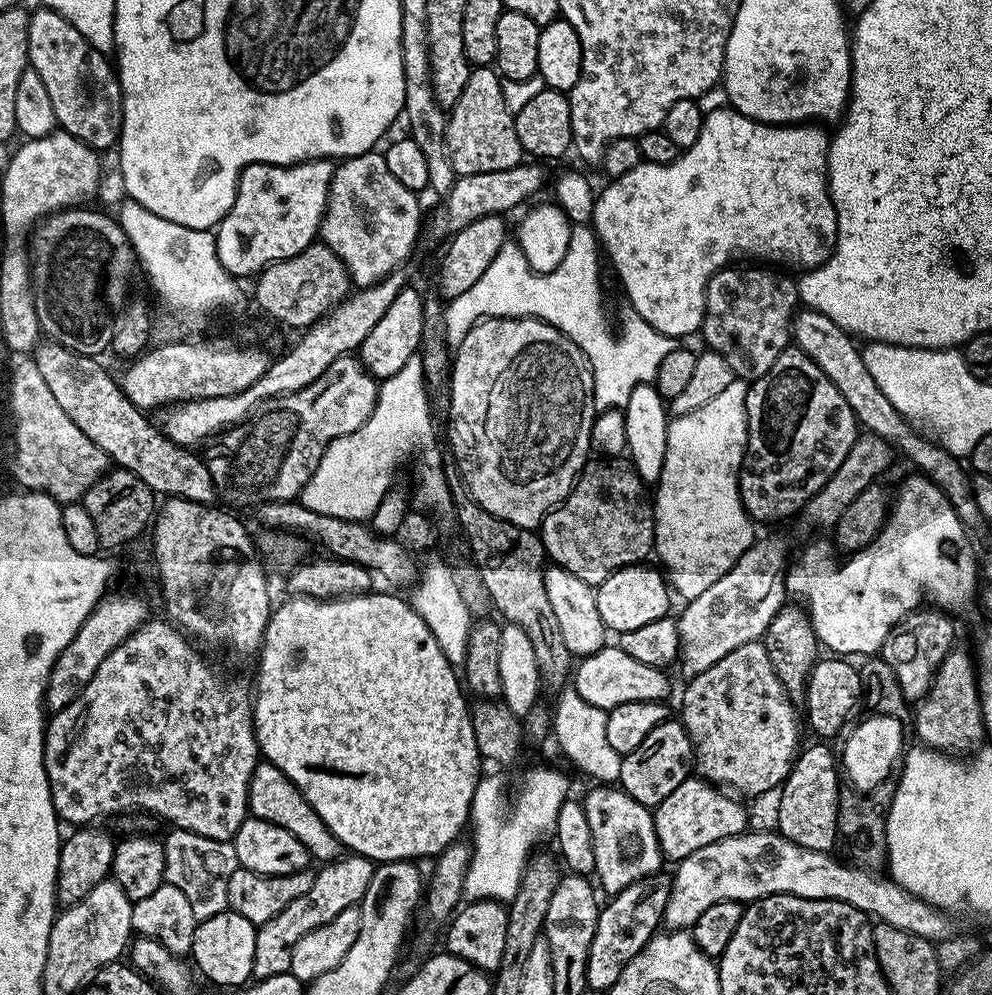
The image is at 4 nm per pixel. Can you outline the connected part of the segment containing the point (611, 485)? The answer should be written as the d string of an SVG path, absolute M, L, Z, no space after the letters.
M623 455L589 459L572 491L540 523L538 535L547 559L555 567L570 570L574 578L599 586L611 572L647 561L648 552L650 556L653 551L656 517L649 489L632 461Z

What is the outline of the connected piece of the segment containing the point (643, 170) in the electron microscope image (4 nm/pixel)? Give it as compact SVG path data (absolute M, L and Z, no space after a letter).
M725 106L705 115L702 122L702 134L698 134L698 142L694 146L683 149L680 157L669 164L649 164L641 162L634 170L626 170L626 174L609 179L604 189L599 189L592 205L590 227L596 234L603 255L612 263L624 292L628 295L631 311L641 316L654 330L667 336L683 338L693 332L699 333L700 324L704 320L704 291L715 272L720 271L729 263L731 256L749 256L752 262L767 262L772 266L784 263L785 269L800 268L811 270L825 264L832 256L836 246L836 208L832 205L832 195L828 192L828 146L829 133L824 133L823 127L812 122L801 122L781 126L764 124L760 120L751 120L731 106Z

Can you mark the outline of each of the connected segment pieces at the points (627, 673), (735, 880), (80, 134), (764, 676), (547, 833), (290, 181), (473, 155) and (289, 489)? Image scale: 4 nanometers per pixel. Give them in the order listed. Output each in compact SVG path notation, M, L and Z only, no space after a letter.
M605 646L602 650L583 657L575 665L574 687L577 694L586 698L586 702L590 702L590 706L598 706L605 710L617 708L626 702L646 702L647 700L664 702L669 699L667 697L668 678L665 674L664 668L655 668L646 662L638 662L638 658L630 658L630 654L626 654L626 650L622 650L618 646Z
M752 831L710 842L710 846L694 850L694 854L675 865L670 898L662 921L665 929L691 929L704 911L723 900L751 902L774 894L790 894L798 898L846 902L869 918L877 916L877 921L898 926L898 930L913 932L933 942L953 935L954 929L948 921L951 919L945 913L933 904L919 900L890 878L884 877L883 880L875 871L853 866L843 859L835 860L835 855L827 852L806 850L781 836L779 831Z
M43 6L37 7L37 12L33 11L28 17L28 63L31 71L38 74L38 78L42 78L42 82L46 86L46 90L50 93L50 102L54 102L54 114L56 115L56 123L65 132L69 132L74 138L78 138L84 144L88 144L91 148L103 150L117 143L120 139L120 125L124 119L124 105L120 94L120 78L110 63L109 57L103 52L94 50L94 46L90 46L90 42L86 42L86 38L82 38L82 34L78 34L78 30L74 30L74 26L70 26L70 22L66 22L66 18L62 18L62 14L58 14L54 10Z
M755 640L746 642L746 646L738 646L738 650L730 650L726 658L718 658L710 670L702 670L702 674L691 677L685 684L688 685L680 700L678 719L694 749L695 775L741 797L760 796L763 792L775 793L788 777L788 771L801 751L802 720L796 717L797 705L789 700L788 691L782 686L778 674L774 674L774 666L770 666L763 643Z
M536 768L524 778L510 812L506 786L498 776L483 775L474 790L469 816L472 856L463 882L463 897L467 901L498 900L509 902L515 898L523 872L534 846L555 835L558 811L569 799L570 782L554 768Z
M331 159L304 160L301 164L251 164L240 171L234 206L214 229L218 262L237 278L255 277L270 264L289 260L306 250L317 239L320 223L328 205L328 191L334 164Z
M473 67L470 78L466 82L466 90L462 90L458 102L447 113L446 119L448 125L444 135L444 144L448 148L448 161L457 177L490 174L494 170L510 170L521 164L522 149L516 133L516 117L506 106L506 98L502 94L502 80L495 67Z
M349 354L330 362L324 373L314 382L310 382L310 386L285 396L275 396L273 400L265 400L243 424L227 429L203 449L205 452L202 452L202 459L210 470L210 478L217 493L221 497L225 496L232 504L239 500L296 500L300 491L308 485L308 479L314 474L330 442L346 434L354 434L358 426L368 421L376 405L377 391L376 377L361 366L355 355Z

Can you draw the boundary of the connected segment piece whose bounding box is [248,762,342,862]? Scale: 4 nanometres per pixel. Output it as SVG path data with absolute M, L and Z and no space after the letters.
M267 762L257 763L248 787L248 811L255 819L290 830L290 834L294 834L294 838L298 838L298 842L306 846L313 861L331 862L341 855L342 845L339 838L329 830L326 822L322 822L322 818L318 818L318 814L312 809L308 799L300 793L298 786L294 786L294 782L290 782L290 778L286 778L286 774L278 770L278 766Z

